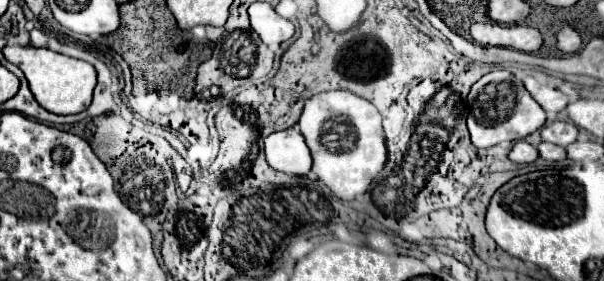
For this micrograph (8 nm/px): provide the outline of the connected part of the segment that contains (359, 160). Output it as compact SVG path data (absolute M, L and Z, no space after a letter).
M347 89L325 91L305 101L299 129L313 155L313 171L343 201L367 193L371 181L387 161L387 145L381 129L381 115L375 105Z

